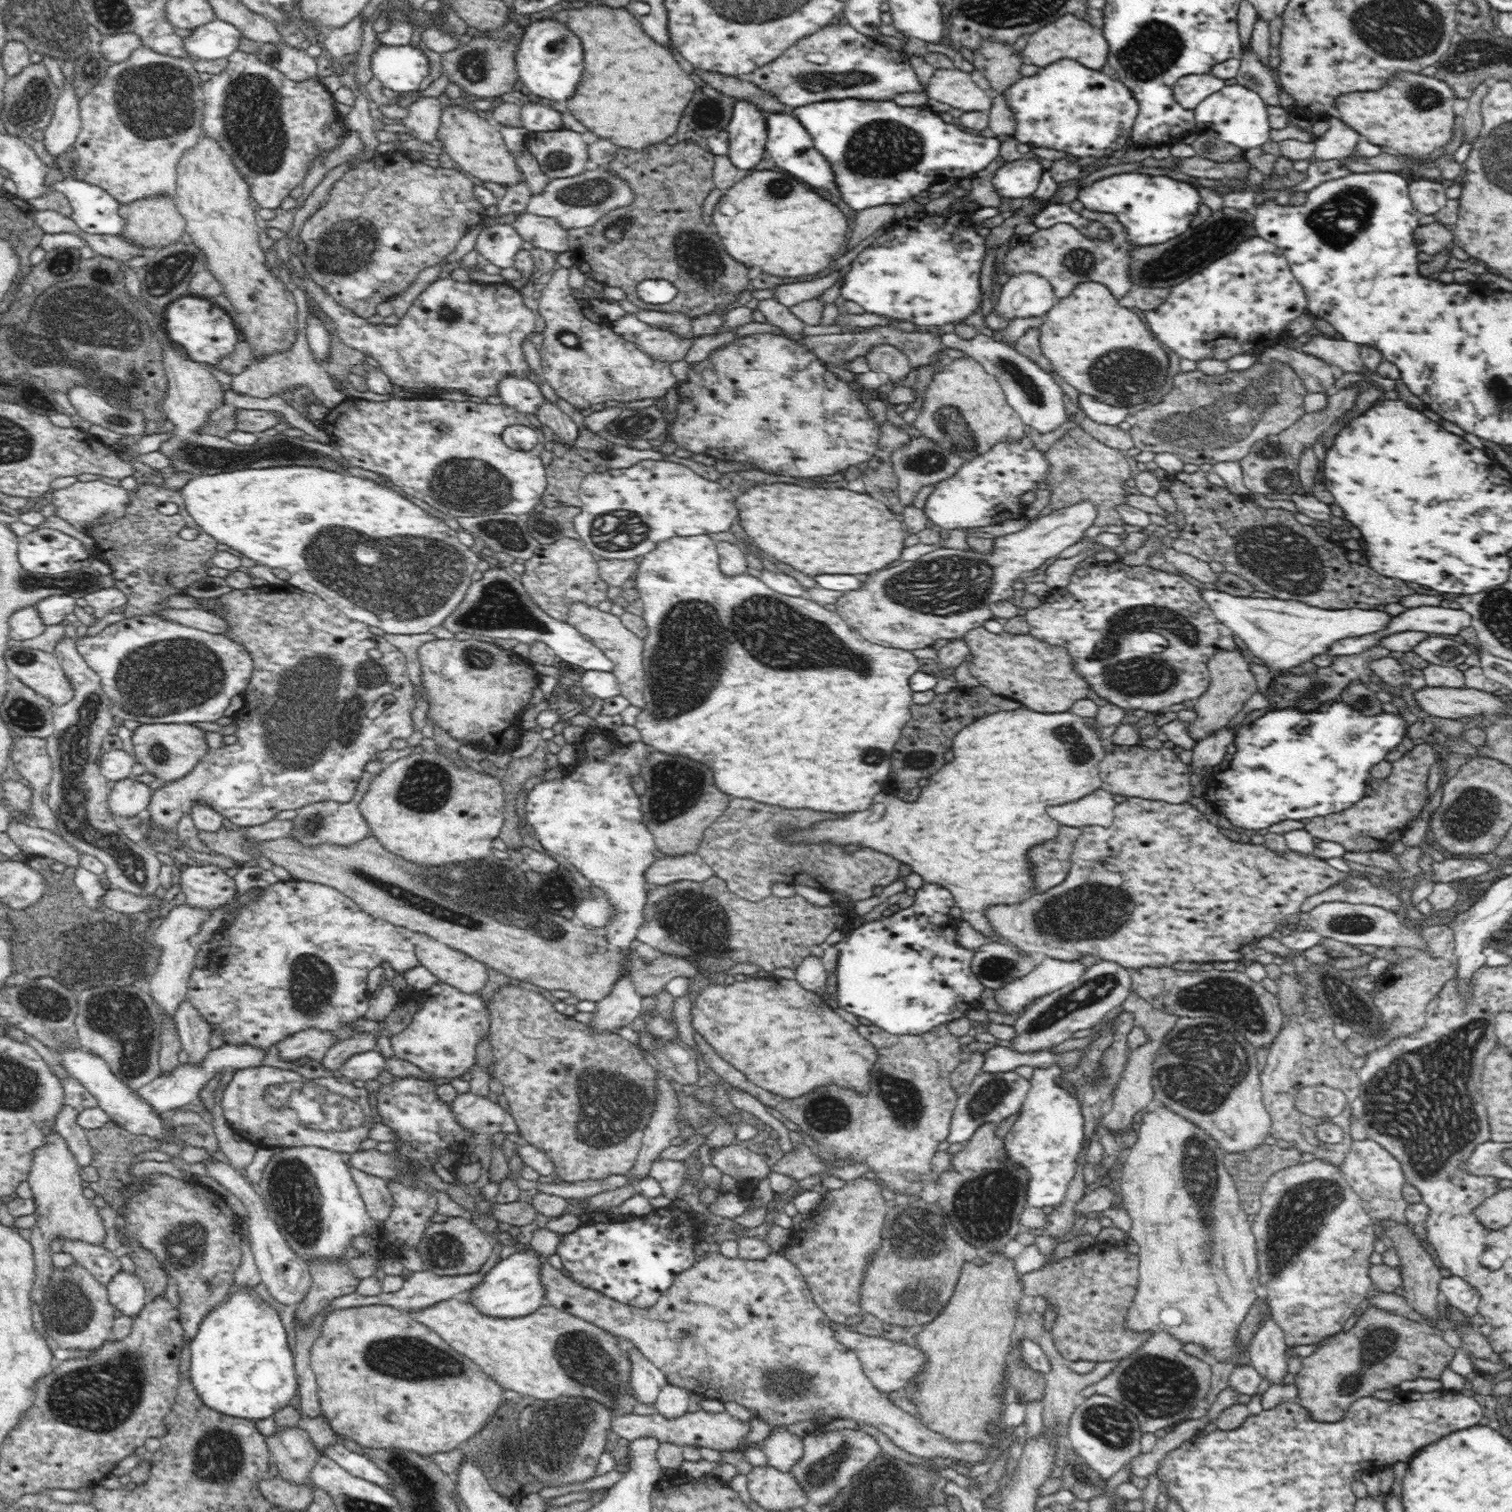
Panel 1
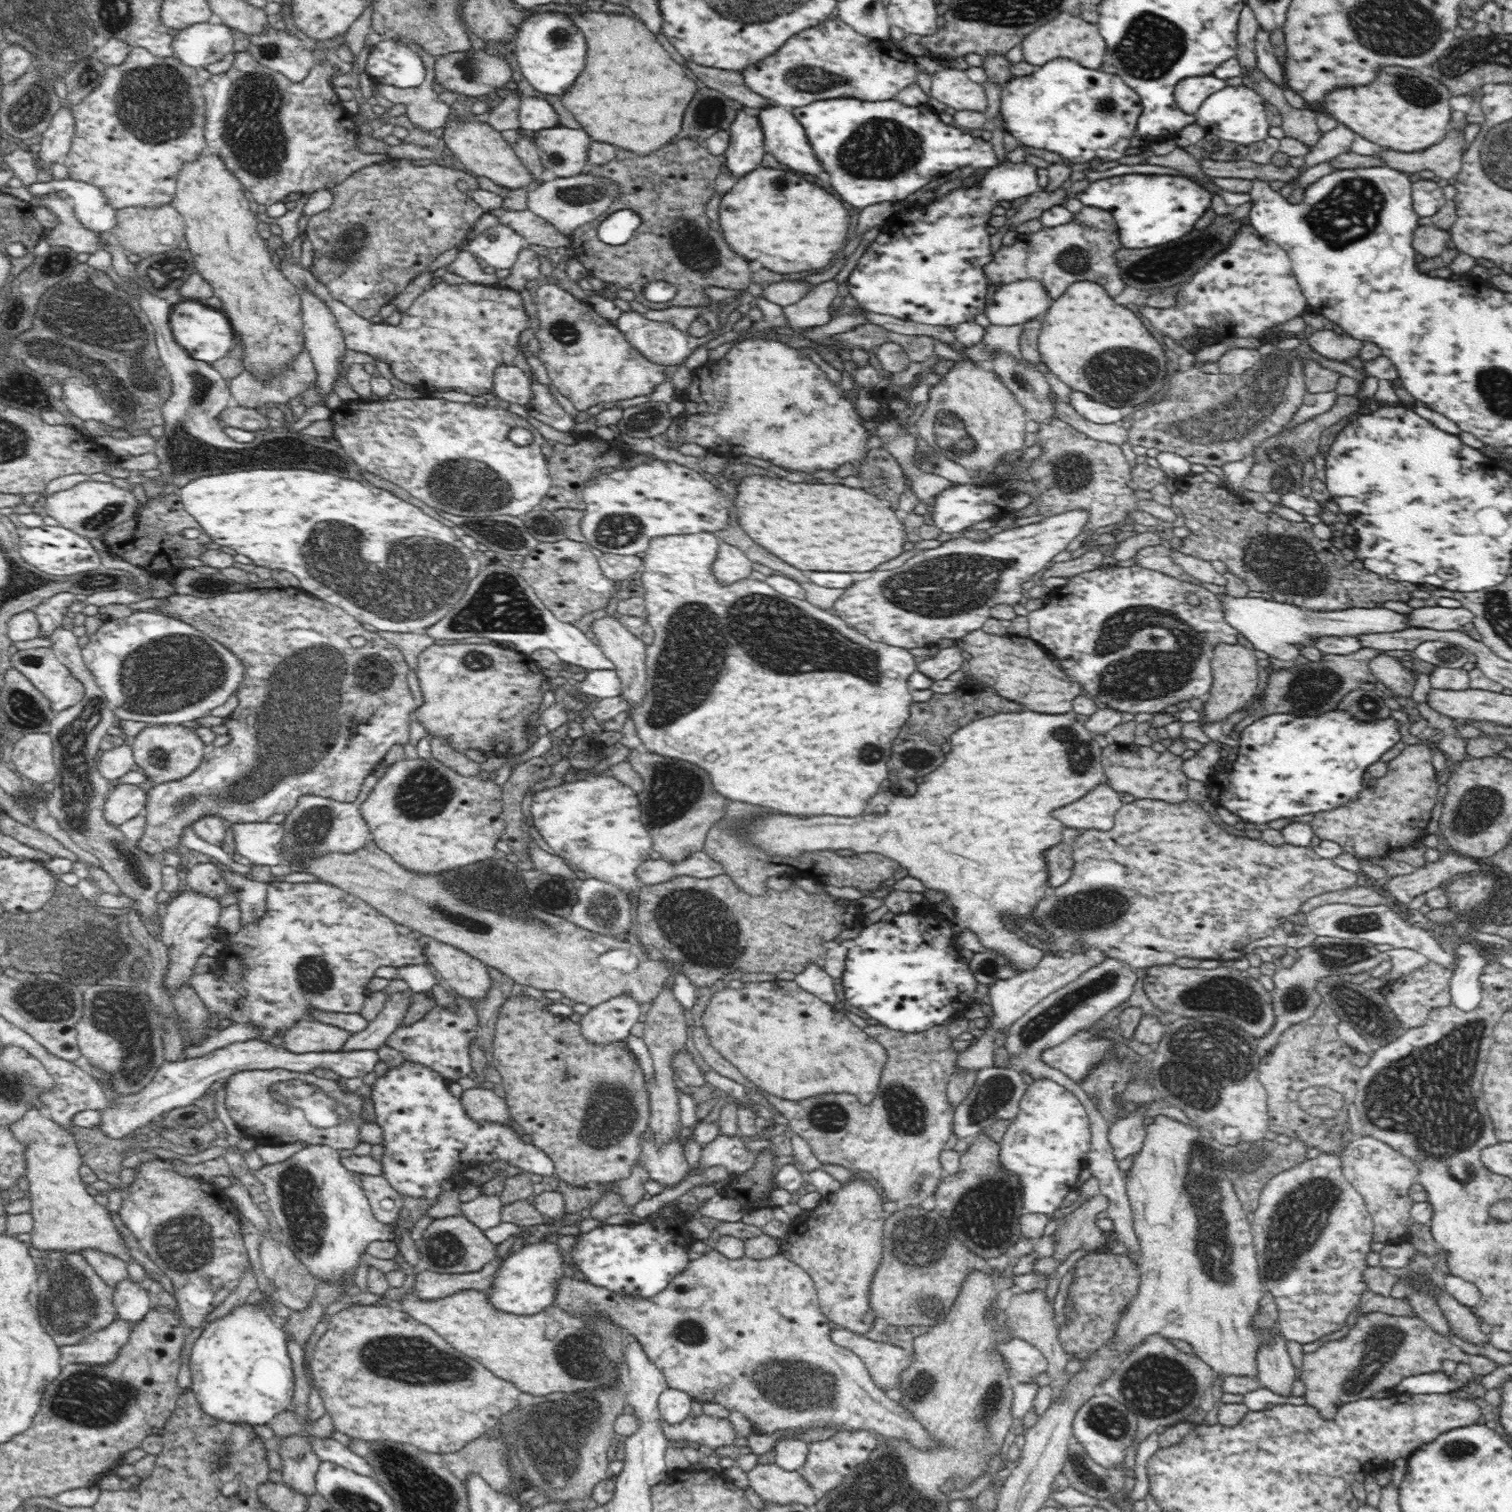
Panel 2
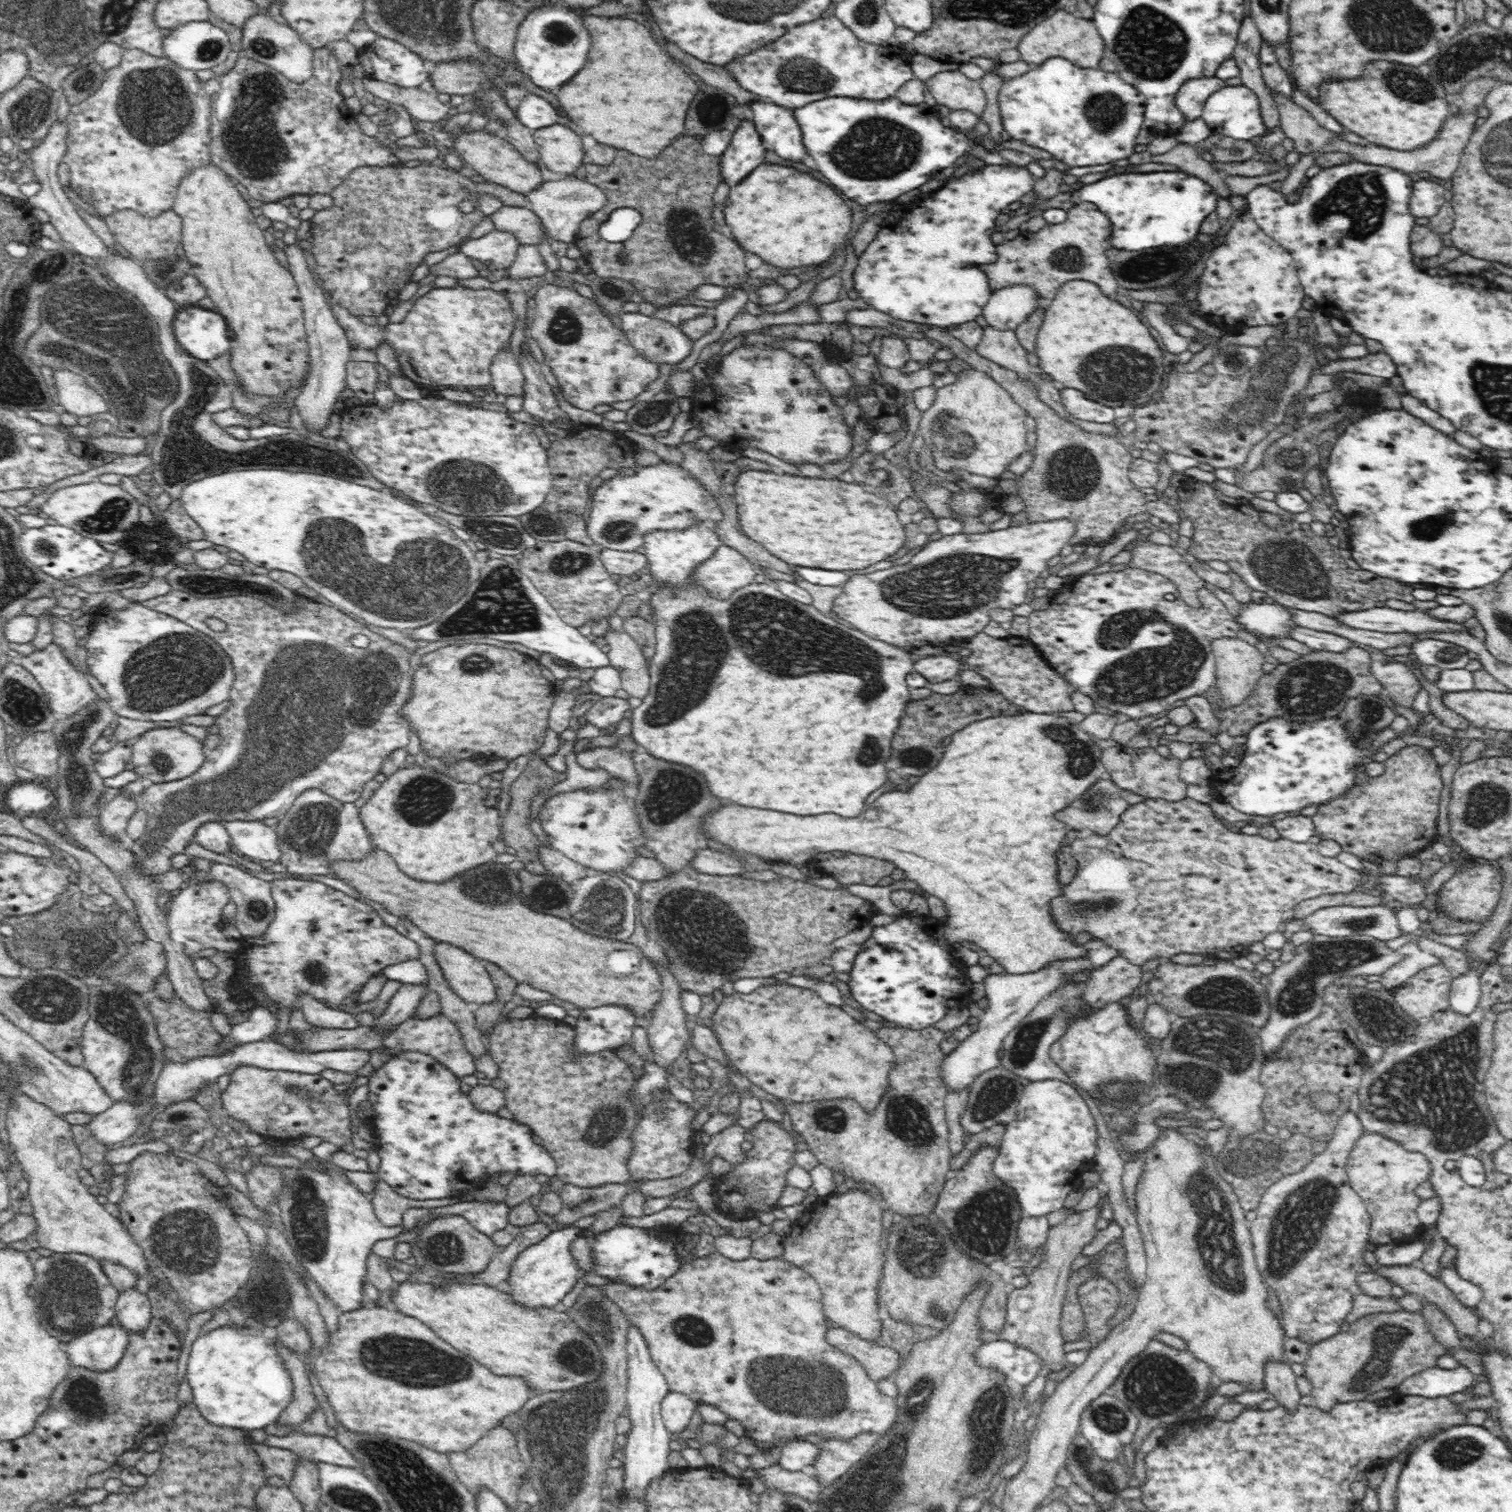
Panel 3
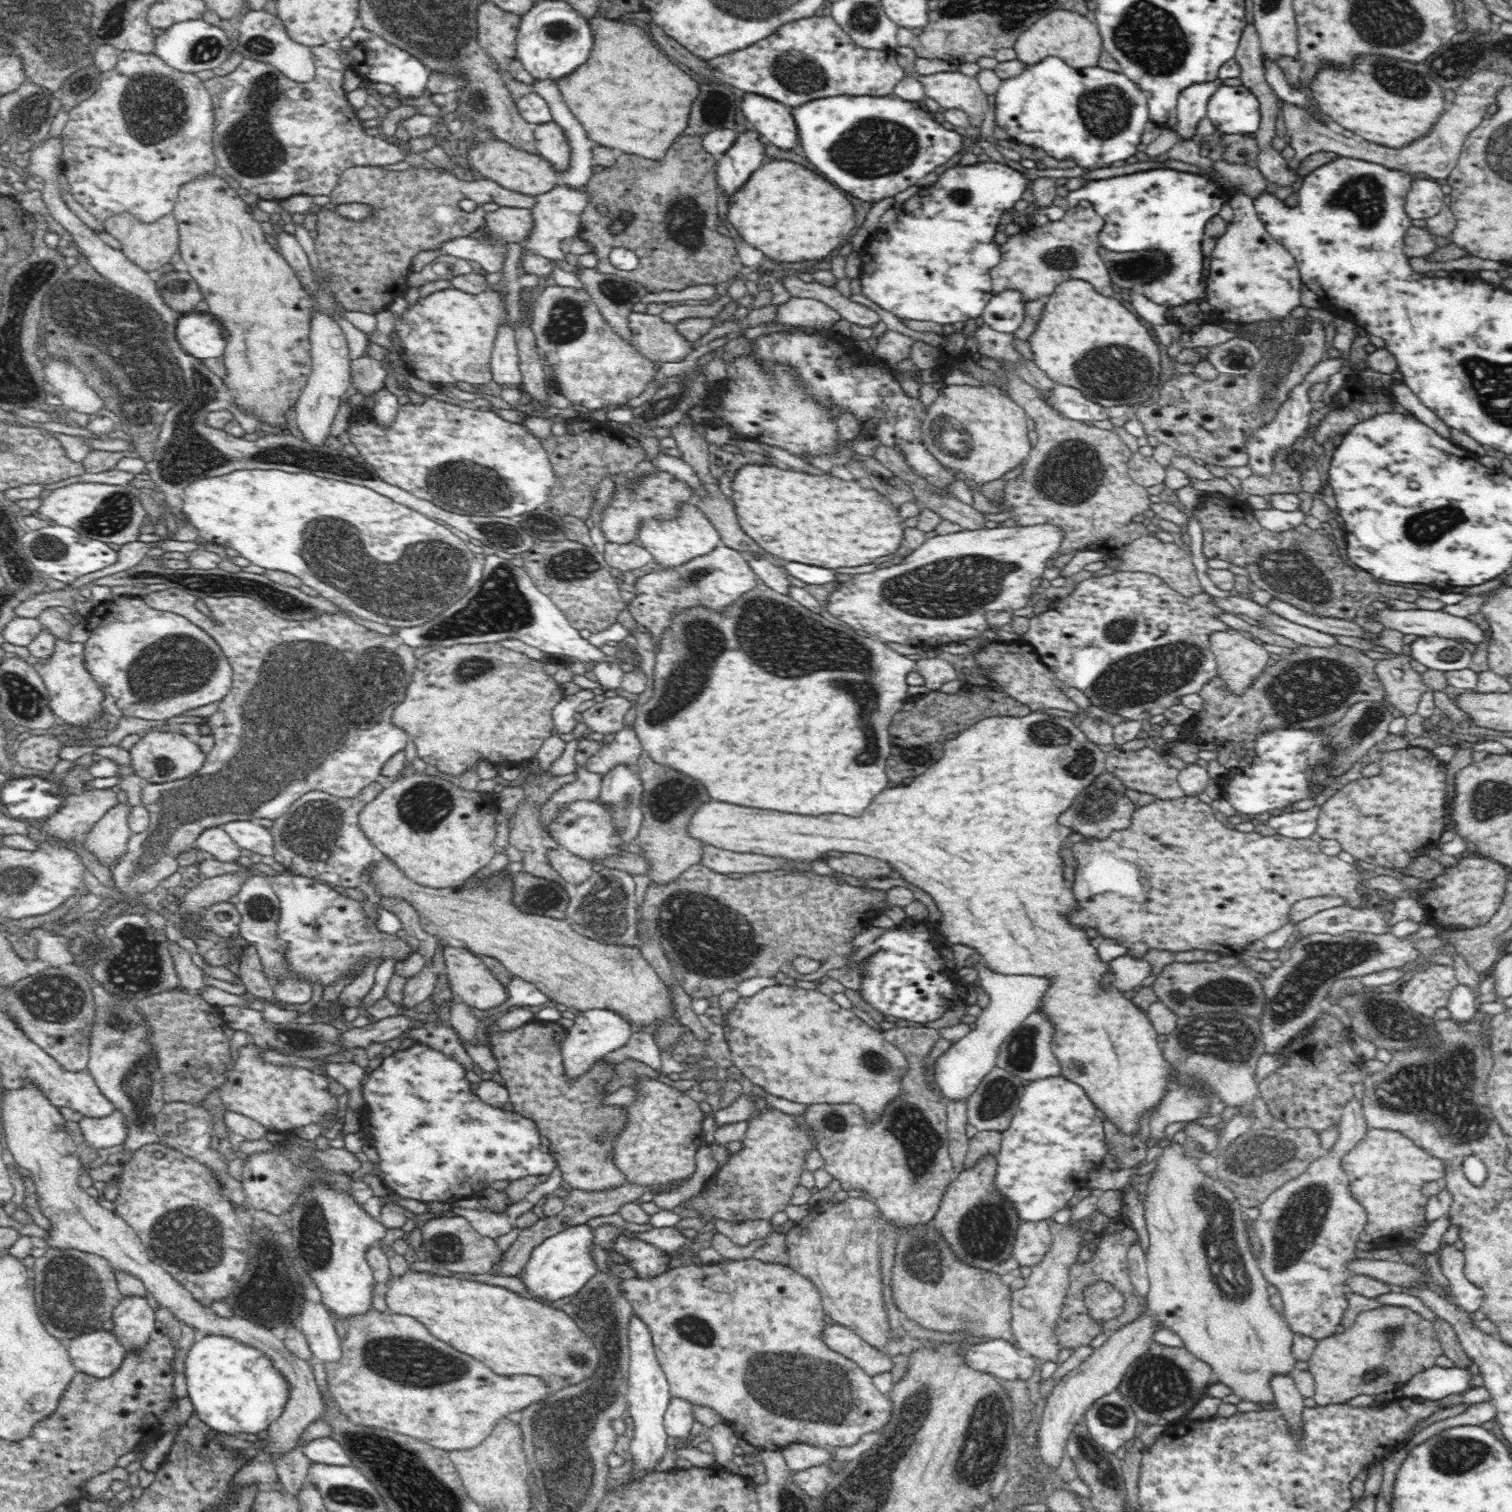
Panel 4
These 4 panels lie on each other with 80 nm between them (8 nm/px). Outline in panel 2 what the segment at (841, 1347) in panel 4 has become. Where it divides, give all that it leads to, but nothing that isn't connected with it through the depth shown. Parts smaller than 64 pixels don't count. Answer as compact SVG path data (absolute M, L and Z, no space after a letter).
M837 1327L832 1329L830 1336L834 1344L853 1351L854 1354L857 1354L862 1359L878 1388L884 1392L890 1388L899 1388L901 1372L911 1366L913 1352L908 1353L901 1347L890 1343L868 1339L865 1335L856 1334L847 1328Z

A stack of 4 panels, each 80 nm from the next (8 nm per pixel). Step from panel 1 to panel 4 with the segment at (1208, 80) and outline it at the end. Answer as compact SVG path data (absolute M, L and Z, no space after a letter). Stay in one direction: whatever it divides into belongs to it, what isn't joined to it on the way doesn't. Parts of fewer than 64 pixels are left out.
M1221 81L1190 84L1182 90L1177 100L1177 124L1174 126L1179 140L1191 140L1196 134L1198 122L1206 117L1208 100L1218 90Z

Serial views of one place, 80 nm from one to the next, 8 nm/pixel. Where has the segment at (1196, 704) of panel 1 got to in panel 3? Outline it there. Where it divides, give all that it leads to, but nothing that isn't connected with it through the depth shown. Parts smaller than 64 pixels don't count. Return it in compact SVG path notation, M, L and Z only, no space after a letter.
M1238 637L1214 639L1212 651L1216 659L1215 674L1217 680L1214 686L1221 697L1221 706L1223 708L1240 706L1241 702L1252 694L1258 680L1265 674L1262 670L1262 666L1266 663L1265 655L1260 650L1257 650L1255 646L1244 642Z

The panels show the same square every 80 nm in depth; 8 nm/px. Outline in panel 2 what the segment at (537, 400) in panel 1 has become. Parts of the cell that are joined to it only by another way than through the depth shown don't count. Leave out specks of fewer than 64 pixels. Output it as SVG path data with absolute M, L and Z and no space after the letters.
M498 365L493 376L495 396L526 406L532 398L531 379L516 365Z

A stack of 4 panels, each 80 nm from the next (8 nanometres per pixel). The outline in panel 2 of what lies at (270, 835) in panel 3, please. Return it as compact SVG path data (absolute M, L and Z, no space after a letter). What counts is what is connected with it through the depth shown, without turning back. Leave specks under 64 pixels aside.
M267 821L249 823L227 823L232 827L235 850L254 865L276 866L285 863L284 855L278 851L284 829L279 823Z

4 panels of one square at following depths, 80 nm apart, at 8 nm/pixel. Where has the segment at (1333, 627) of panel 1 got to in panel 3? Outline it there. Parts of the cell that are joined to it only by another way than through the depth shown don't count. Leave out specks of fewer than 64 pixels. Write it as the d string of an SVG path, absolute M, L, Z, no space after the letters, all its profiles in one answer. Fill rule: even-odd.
M1250 601L1241 604L1237 618L1248 632L1263 638L1288 638L1291 630L1297 625L1292 621L1288 611L1278 603L1256 603ZM1368 607L1361 611L1344 612L1334 619L1353 629L1373 630L1382 633L1424 634L1424 632L1466 632L1463 623L1436 619L1422 609L1404 611L1389 607Z

